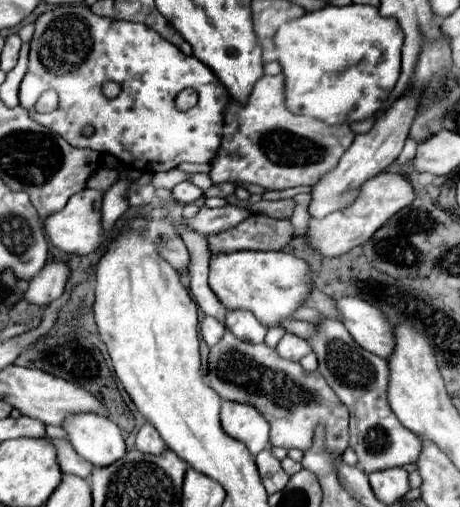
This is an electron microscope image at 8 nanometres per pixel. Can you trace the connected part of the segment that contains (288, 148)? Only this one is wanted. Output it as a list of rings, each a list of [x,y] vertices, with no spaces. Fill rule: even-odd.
[[[264,75],[252,89],[248,103],[240,105],[236,101],[230,101],[226,113],[224,113],[224,133],[222,133],[222,147],[218,151],[218,159],[212,161],[212,171],[210,179],[212,183],[258,183],[266,191],[276,191],[276,189],[288,189],[288,187],[298,187],[298,185],[316,185],[326,173],[330,173],[344,151],[352,145],[354,141],[354,131],[350,129],[348,123],[342,125],[326,125],[324,121],[312,119],[312,117],[302,117],[292,113],[286,107],[286,95],[284,95],[284,77],[282,75]]]

